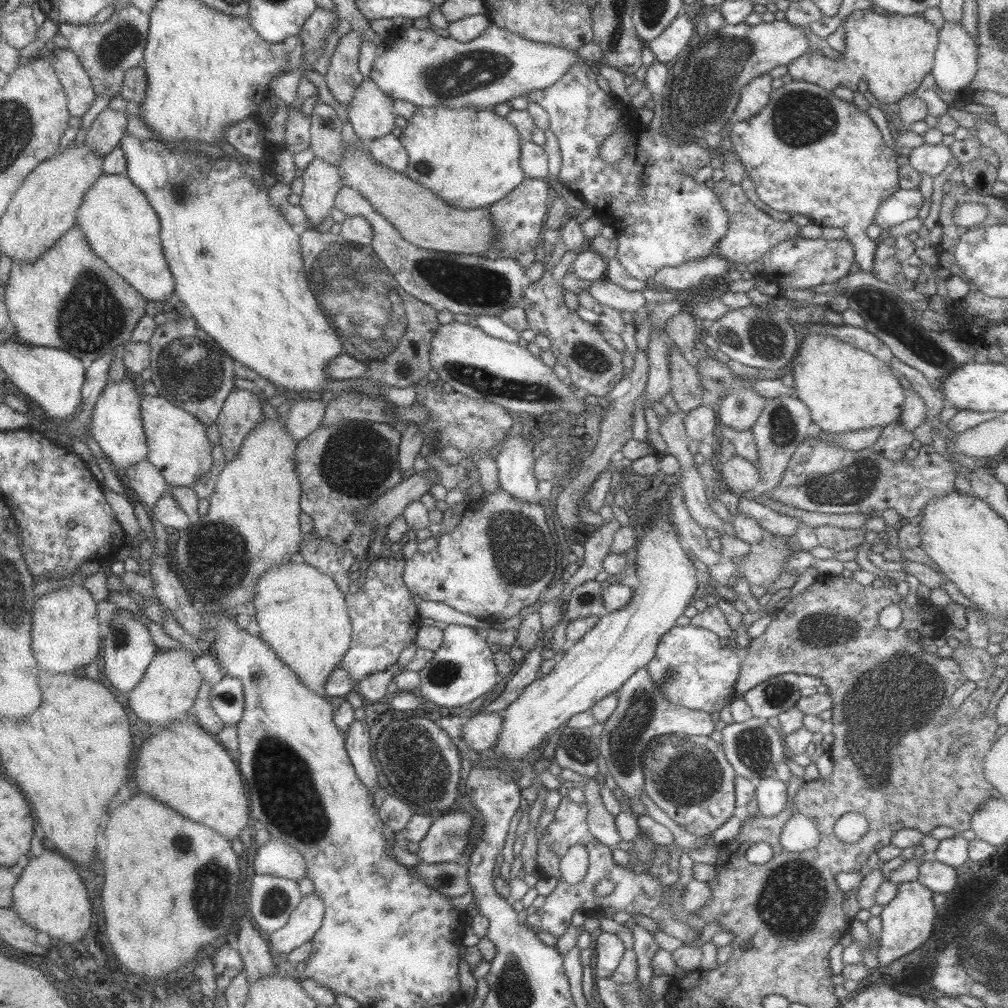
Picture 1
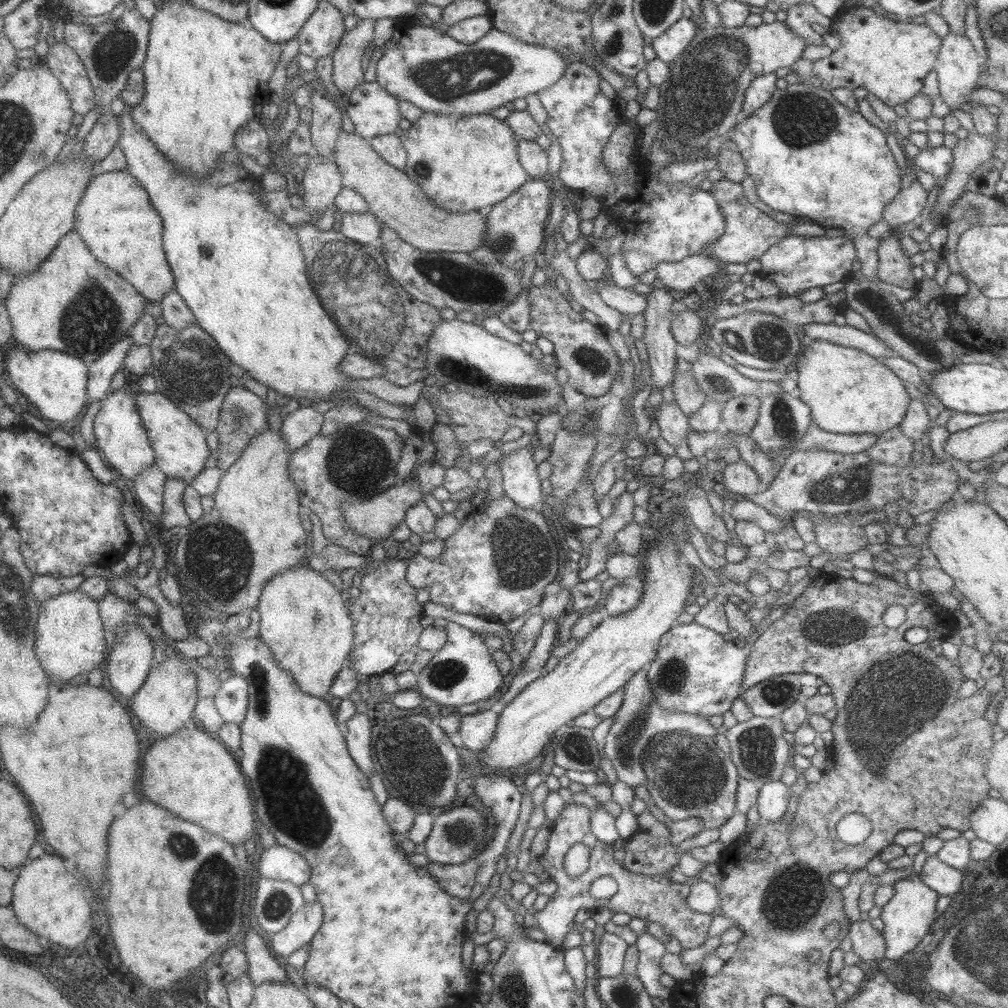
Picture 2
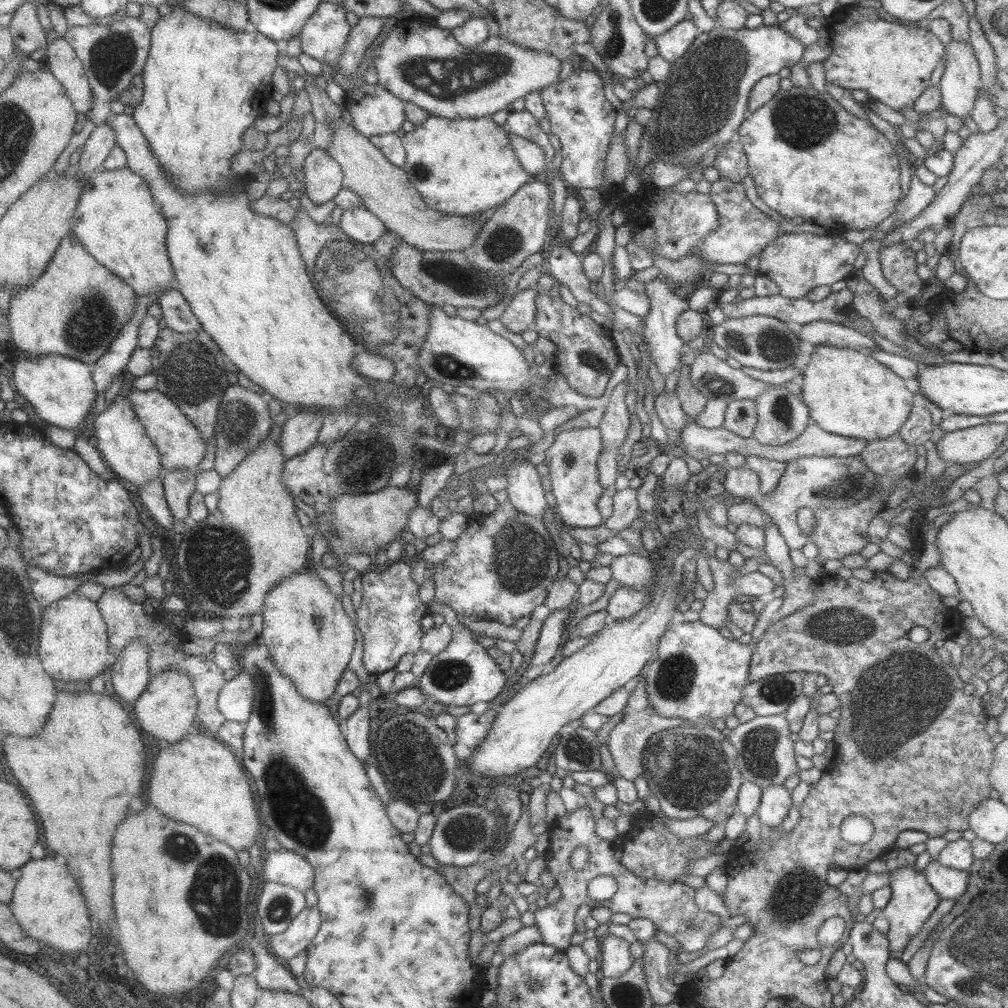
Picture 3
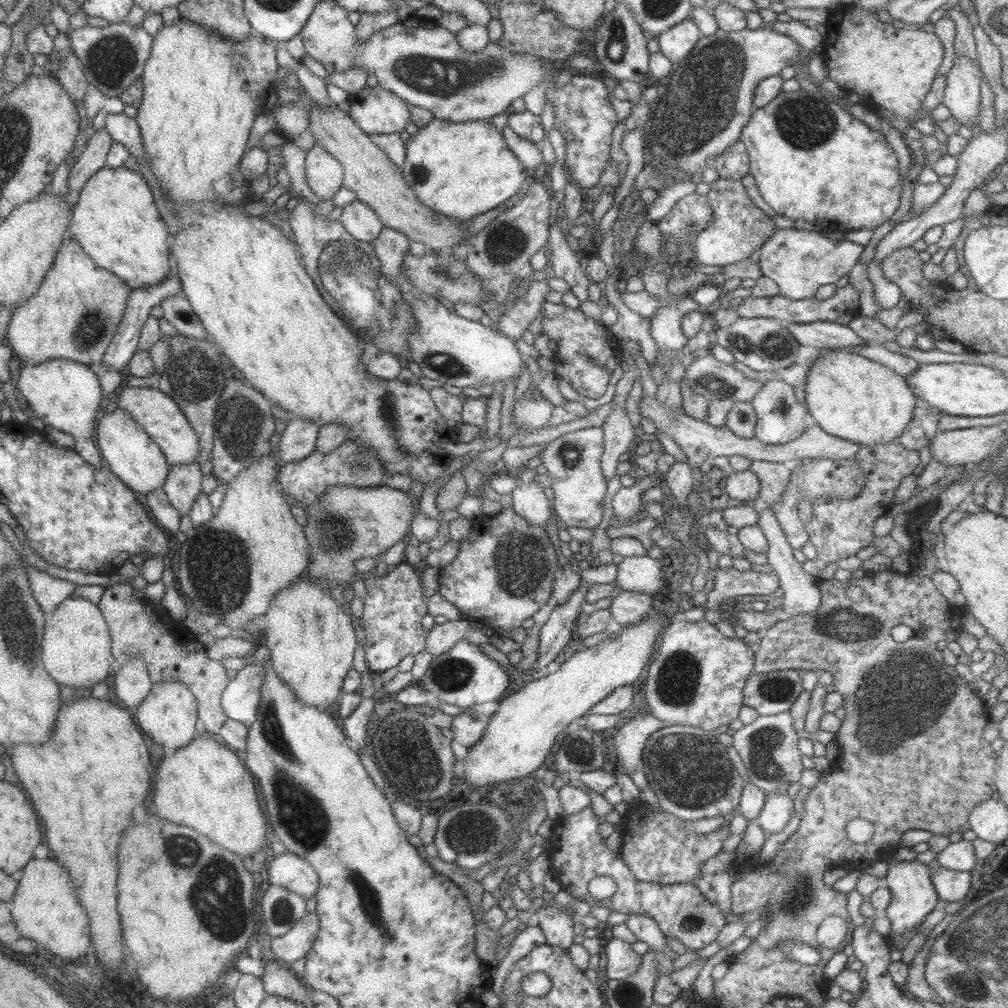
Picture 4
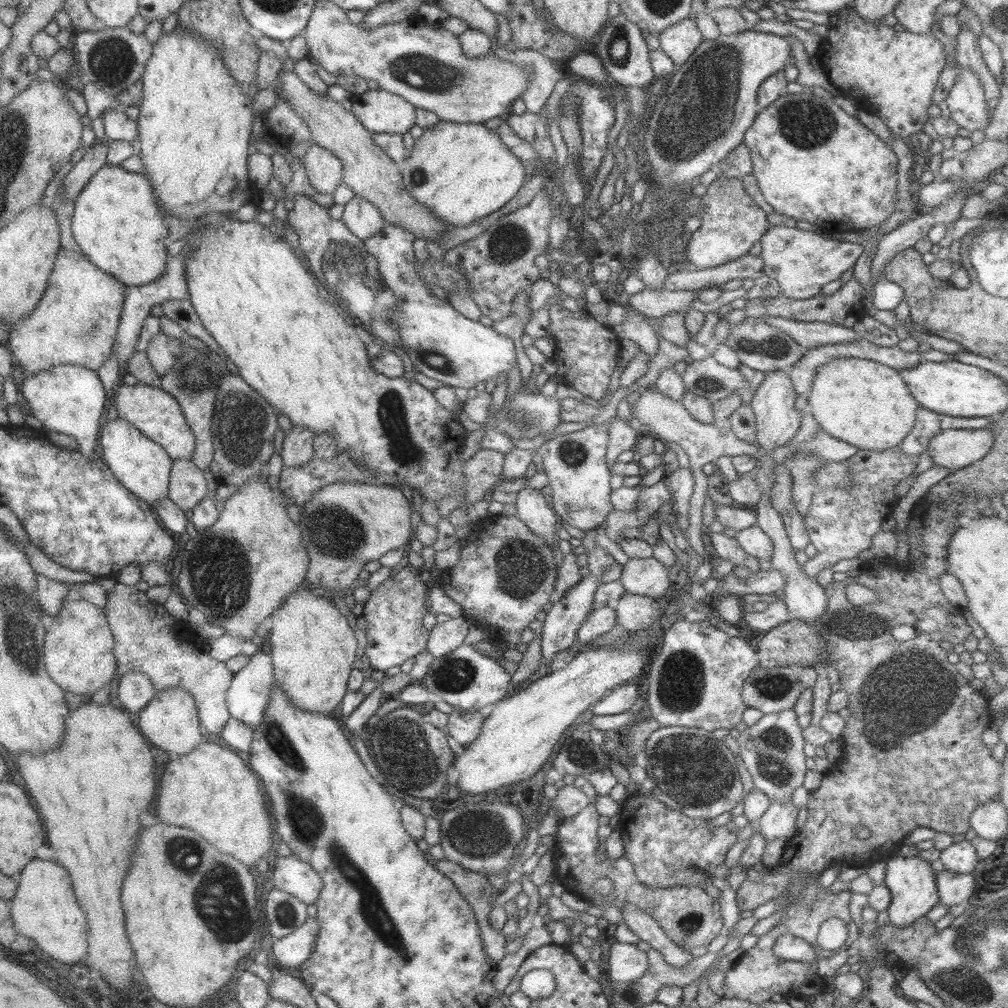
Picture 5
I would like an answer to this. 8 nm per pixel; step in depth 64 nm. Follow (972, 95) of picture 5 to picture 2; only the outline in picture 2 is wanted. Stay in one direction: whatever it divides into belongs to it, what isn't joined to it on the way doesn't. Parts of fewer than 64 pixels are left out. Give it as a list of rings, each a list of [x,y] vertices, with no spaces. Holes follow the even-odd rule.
[[[948,32],[948,35],[941,39],[941,47],[938,53],[938,58],[933,70],[938,74],[938,87],[940,88],[940,97],[950,107],[950,111],[960,111],[964,104],[971,104],[972,91],[979,88],[979,76],[981,75],[982,60],[979,54],[974,50],[974,45],[965,35],[956,35]]]

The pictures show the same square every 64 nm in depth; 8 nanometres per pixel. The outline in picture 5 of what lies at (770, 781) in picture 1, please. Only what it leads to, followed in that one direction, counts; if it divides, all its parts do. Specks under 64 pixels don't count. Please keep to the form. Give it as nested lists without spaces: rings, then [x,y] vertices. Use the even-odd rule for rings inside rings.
[[[773,802],[766,812],[755,822],[766,843],[782,838],[788,841],[797,831],[798,809],[791,802]]]

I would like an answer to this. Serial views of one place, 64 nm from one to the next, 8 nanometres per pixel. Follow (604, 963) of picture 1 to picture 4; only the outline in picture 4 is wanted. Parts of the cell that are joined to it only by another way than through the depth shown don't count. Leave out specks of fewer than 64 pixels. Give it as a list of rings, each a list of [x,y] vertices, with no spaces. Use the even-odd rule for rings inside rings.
[[[612,938],[604,944],[606,954],[606,977],[610,980],[624,981],[640,968],[642,956],[638,956],[628,942]]]

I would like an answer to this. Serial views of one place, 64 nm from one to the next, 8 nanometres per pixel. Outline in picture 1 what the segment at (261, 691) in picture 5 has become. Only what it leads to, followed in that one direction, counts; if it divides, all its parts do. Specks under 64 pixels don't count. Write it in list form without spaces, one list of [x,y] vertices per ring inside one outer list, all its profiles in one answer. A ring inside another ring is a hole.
[[[224,675],[220,682],[213,684],[210,704],[220,720],[226,725],[238,725],[242,719],[245,705],[241,682],[231,676]]]

